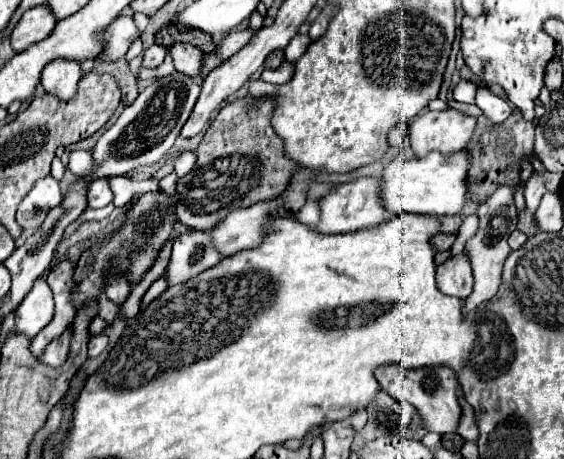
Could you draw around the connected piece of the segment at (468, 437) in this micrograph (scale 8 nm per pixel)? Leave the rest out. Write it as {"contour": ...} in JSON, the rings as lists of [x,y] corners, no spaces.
{"contour":[[[460,394],[460,400],[462,400],[462,422],[458,424],[458,434],[466,440],[466,442],[476,442],[478,440],[478,428],[476,428],[476,418],[474,418],[474,410],[472,406],[464,400],[464,396]]]}

